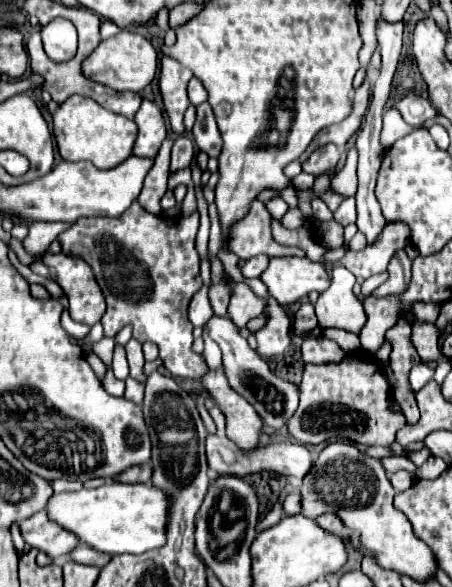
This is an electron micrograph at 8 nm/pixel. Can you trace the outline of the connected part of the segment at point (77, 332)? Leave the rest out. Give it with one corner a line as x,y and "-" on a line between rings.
64,309
62,314
61,314
61,325
64,328
64,330
71,335
72,337
79,339
79,340
84,340
88,333
89,333
89,326
81,324
81,323
76,323
69,314
68,309

